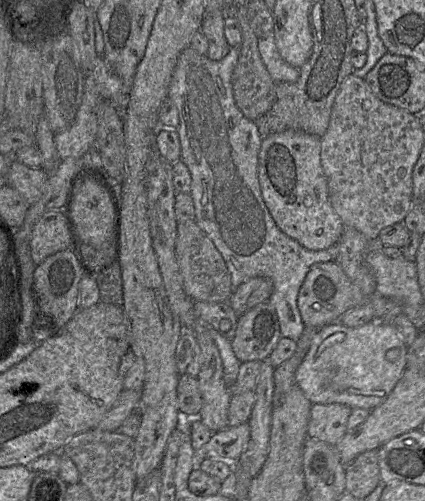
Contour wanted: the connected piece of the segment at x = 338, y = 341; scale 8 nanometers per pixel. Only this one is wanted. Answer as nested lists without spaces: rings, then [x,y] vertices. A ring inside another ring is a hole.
[[[337,321],[318,328],[317,331],[314,333],[314,337],[312,338],[309,349],[296,370],[295,384],[297,384],[300,387],[300,389],[303,391],[305,396],[312,404],[342,403],[350,406],[351,408],[365,408],[368,410],[372,410],[387,399],[387,397],[395,387],[396,383],[401,378],[406,367],[407,367],[407,346],[403,342],[396,327],[391,322],[371,321],[359,327],[348,327]],[[393,348],[400,349],[399,355],[397,356],[397,358],[389,360],[387,358],[387,352]]]

